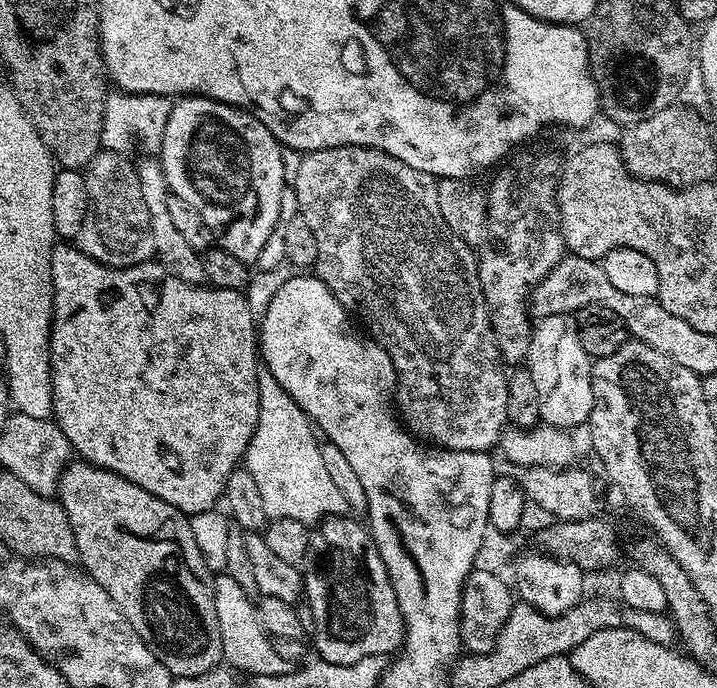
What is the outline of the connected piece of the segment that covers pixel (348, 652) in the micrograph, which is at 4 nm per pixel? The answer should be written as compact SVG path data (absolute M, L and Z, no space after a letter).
M351 515L347 516L326 516L323 520L315 525L314 531L308 537L308 554L307 559L302 564L302 575L304 577L304 596L306 603L314 614L314 626L316 631L314 639L316 639L316 648L320 651L319 659L325 664L357 664L362 658L370 658L371 656L387 657L388 652L395 653L401 647L404 639L404 616L400 612L398 606L398 598L394 594L394 586L390 582L390 574L386 570L386 566L382 562L382 558L376 549L376 543L372 541L372 533L363 523L360 524Z

